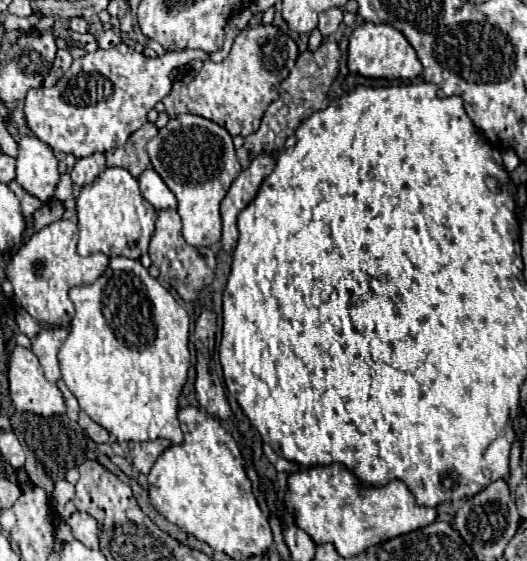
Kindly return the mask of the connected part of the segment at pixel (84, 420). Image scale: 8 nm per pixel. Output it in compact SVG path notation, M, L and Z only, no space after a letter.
M79 412L79 426L87 432L87 436L93 440L93 442L97 442L97 444L101 444L101 442L107 442L107 438L109 438L109 432L105 430L105 428L101 428L97 422L93 422L85 412Z

